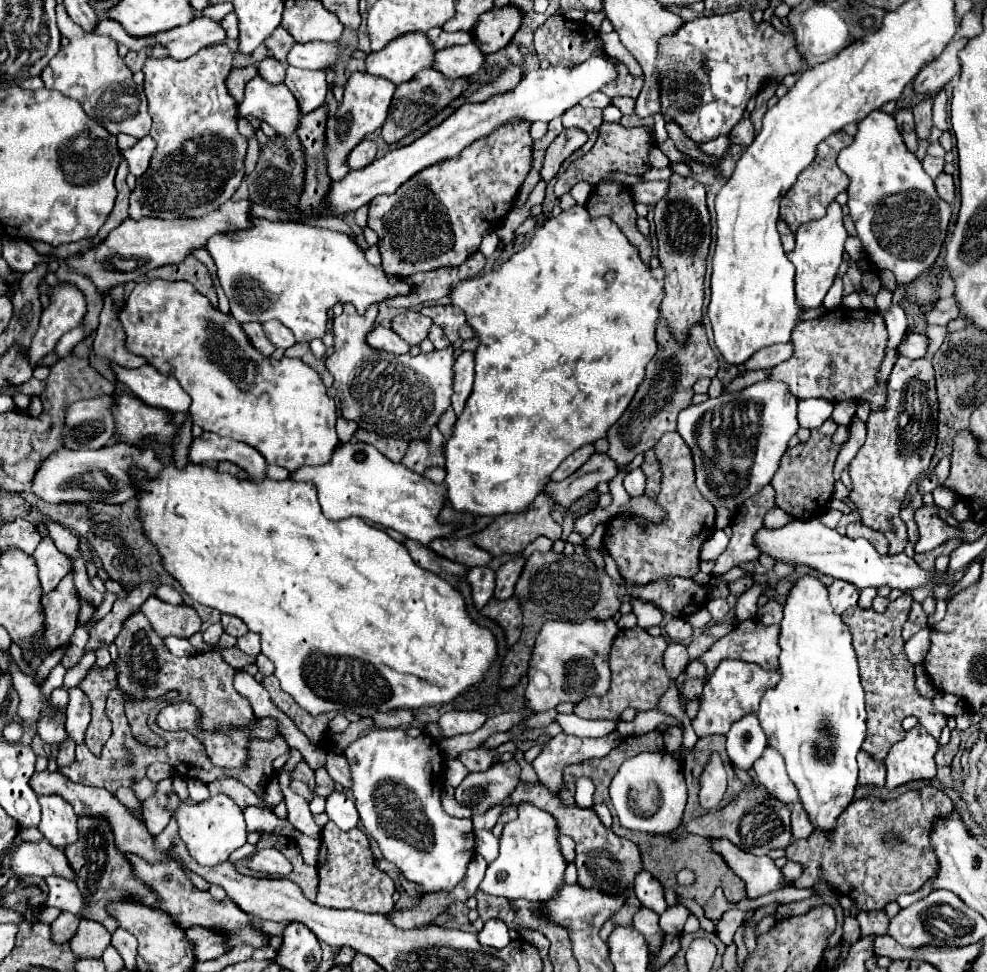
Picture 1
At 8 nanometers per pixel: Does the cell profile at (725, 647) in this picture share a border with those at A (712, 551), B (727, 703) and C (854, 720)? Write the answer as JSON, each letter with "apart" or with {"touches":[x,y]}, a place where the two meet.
{"A":"apart","B":{"touches":[744,661]},"C":{"touches":[779,647]}}

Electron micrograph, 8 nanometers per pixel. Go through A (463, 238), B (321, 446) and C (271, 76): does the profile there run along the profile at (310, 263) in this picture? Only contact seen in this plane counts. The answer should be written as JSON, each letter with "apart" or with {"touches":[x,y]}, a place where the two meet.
{"A":{"touches":[392,274]},"B":{"touches":[235,318]},"C":"apart"}

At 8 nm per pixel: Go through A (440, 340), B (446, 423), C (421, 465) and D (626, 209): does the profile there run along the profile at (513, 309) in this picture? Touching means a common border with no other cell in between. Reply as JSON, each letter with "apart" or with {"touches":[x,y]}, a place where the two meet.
{"A":"apart","B":{"touches":[452,427]},"C":{"touches":[443,452]},"D":{"touches":[620,229]}}

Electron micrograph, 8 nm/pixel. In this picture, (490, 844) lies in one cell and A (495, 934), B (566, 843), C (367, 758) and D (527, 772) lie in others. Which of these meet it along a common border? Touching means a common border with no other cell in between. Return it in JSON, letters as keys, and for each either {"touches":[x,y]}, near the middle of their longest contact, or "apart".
{"A":"apart","B":"apart","C":{"touches":[474,842]},"D":"apart"}

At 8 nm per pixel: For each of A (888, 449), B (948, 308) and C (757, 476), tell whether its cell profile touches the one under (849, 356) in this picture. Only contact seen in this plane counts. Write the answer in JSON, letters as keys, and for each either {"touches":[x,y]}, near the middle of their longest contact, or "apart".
{"A":{"touches":[885,401]},"B":"apart","C":{"touches":[763,381]}}

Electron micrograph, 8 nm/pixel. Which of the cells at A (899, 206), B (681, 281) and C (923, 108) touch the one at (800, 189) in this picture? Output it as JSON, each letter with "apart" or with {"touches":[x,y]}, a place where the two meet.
{"A":{"touches":[838,165]},"B":"apart","C":"apart"}

